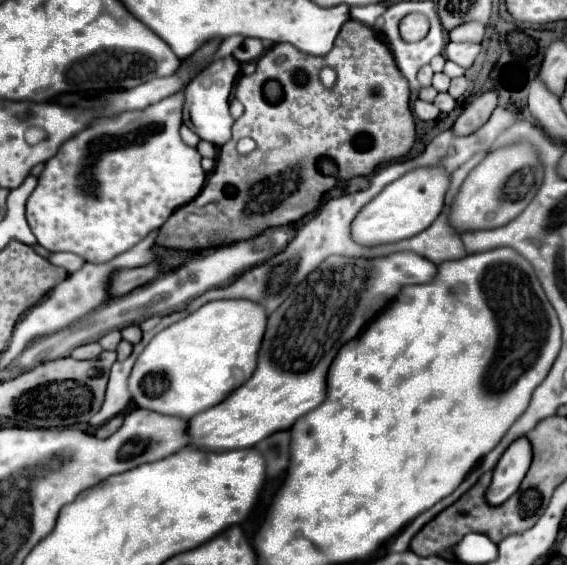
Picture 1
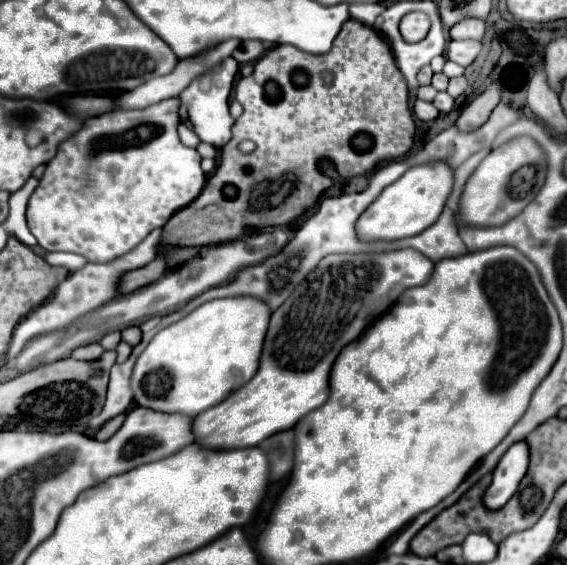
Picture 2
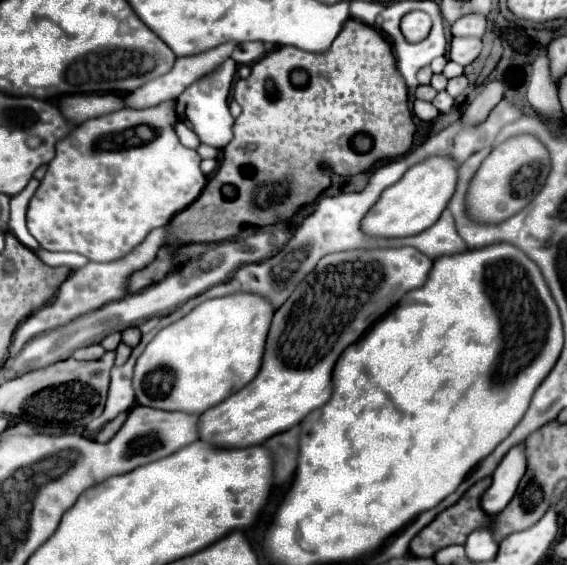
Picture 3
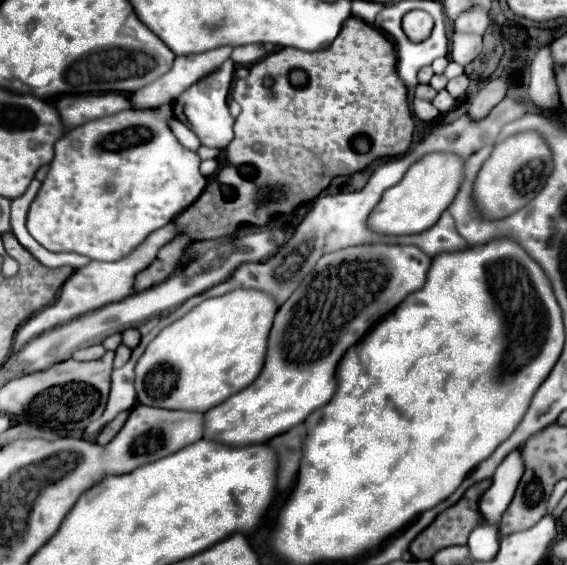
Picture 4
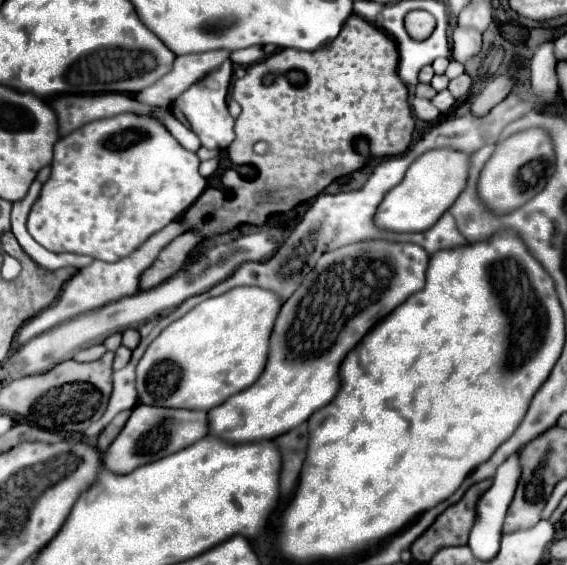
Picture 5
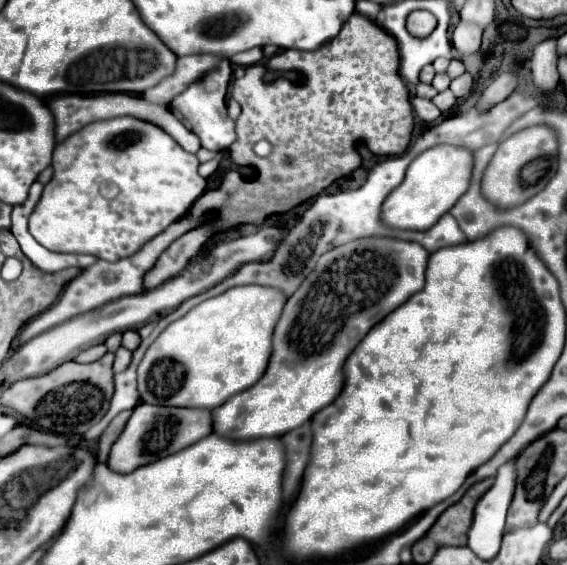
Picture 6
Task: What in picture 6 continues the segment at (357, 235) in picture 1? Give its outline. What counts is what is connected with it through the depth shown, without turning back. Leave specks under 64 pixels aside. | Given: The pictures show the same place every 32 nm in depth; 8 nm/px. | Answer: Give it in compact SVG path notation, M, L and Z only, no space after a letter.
M438 144L424 150L408 166L404 182L384 202L384 222L400 230L424 230L436 224L468 190L474 154L464 146Z

